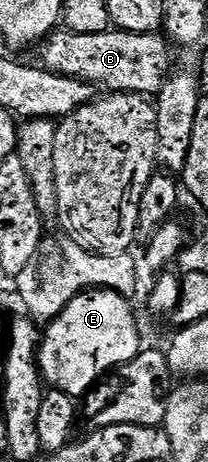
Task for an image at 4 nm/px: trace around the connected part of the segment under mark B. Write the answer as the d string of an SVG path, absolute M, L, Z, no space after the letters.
M59 28L47 35L37 53L43 57L42 69L51 74L76 78L96 88L104 86L107 92L155 96L160 90L162 74L171 66L167 46L168 39L159 32L138 34L108 28L99 34L75 34L72 30Z

